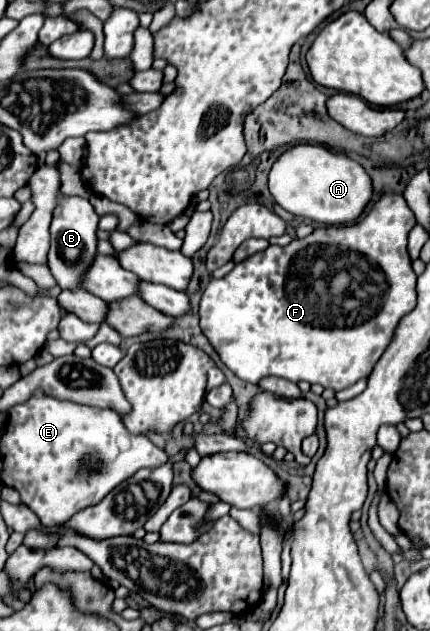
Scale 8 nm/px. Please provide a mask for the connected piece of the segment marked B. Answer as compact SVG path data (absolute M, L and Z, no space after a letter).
M59 195L57 207L53 211L51 221L51 249L47 255L47 265L61 289L77 289L81 275L85 273L85 267L93 261L93 255L97 251L97 223L99 215L91 207L91 203L83 197L71 197L71 195Z

